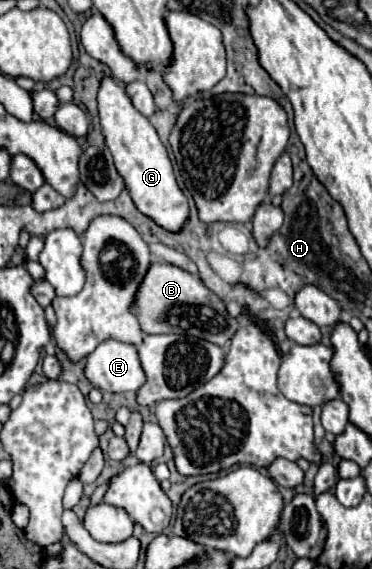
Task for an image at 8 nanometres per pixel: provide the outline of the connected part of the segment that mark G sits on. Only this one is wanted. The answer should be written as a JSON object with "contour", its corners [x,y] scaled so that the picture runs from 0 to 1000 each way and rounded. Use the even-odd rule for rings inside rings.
{"contour":[[[282,134],[272,141],[261,176],[266,176],[266,207],[272,207],[282,250],[309,278],[309,292],[331,309],[341,334],[352,337],[363,362],[374,366],[374,373],[411,383],[427,397],[460,408],[487,404],[508,380],[508,359],[470,316],[460,281],[449,274],[438,250],[422,239],[422,228],[358,186],[352,172],[336,162],[336,151],[309,137]]]}

